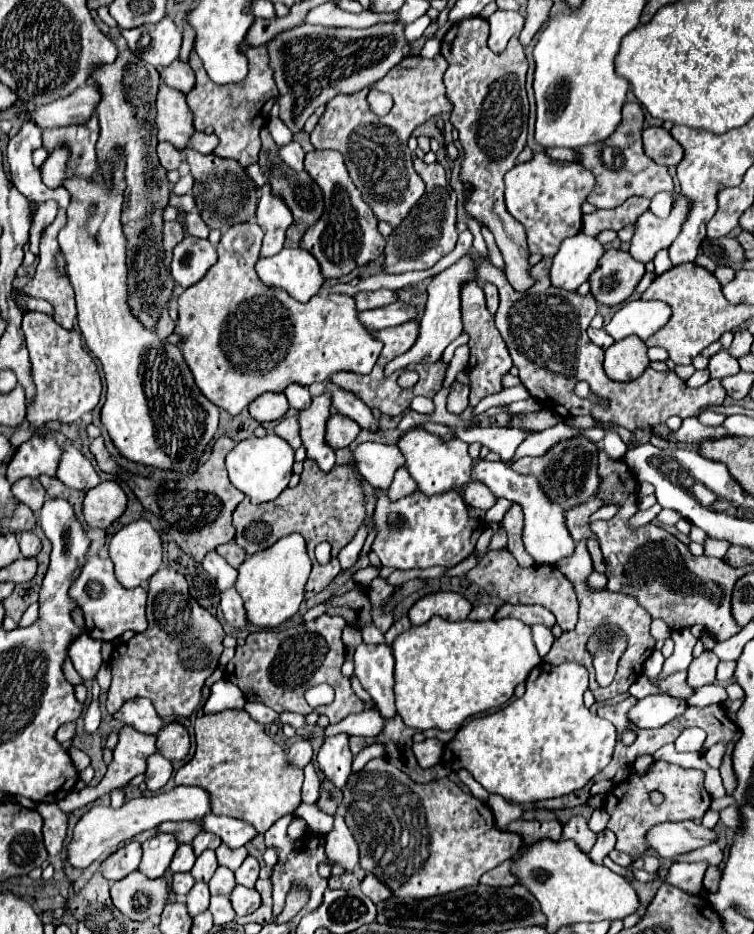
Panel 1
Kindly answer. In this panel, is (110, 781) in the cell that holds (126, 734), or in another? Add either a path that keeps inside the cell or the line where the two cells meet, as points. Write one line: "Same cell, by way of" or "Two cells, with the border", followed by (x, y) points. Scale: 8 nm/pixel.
Same cell, by way of (119, 778)

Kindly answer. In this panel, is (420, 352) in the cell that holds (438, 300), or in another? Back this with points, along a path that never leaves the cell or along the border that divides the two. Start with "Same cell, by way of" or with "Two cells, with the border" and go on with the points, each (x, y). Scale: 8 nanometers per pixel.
Same cell, by way of (429, 327)

